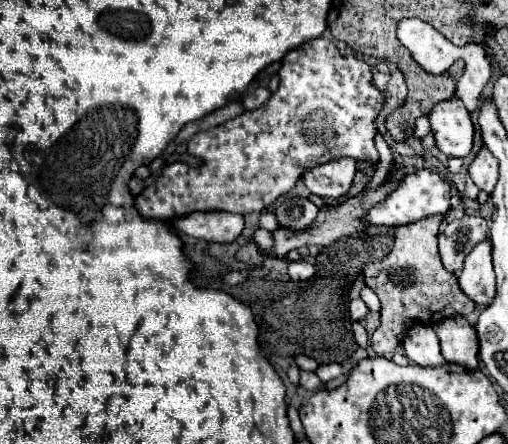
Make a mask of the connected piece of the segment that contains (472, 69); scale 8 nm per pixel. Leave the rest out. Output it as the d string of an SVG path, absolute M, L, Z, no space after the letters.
M480 45L454 47L458 57L465 61L465 70L456 87L456 94L463 101L466 109L474 113L480 107L480 95L486 83L490 81L492 69Z

